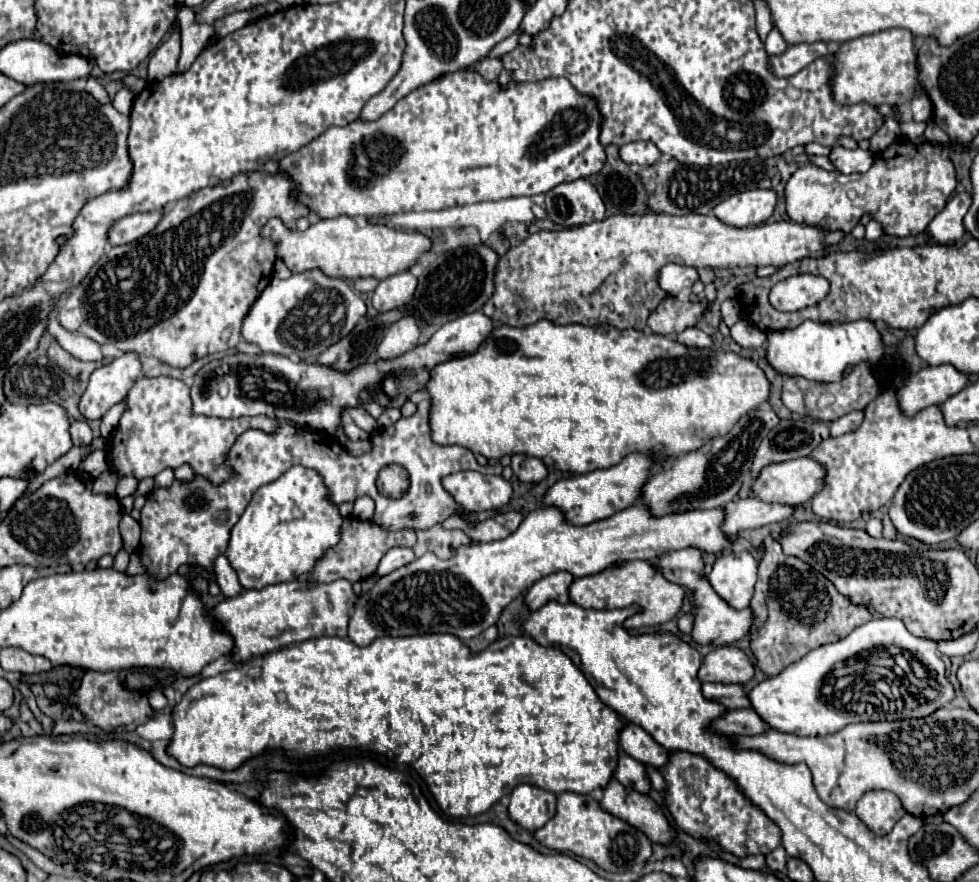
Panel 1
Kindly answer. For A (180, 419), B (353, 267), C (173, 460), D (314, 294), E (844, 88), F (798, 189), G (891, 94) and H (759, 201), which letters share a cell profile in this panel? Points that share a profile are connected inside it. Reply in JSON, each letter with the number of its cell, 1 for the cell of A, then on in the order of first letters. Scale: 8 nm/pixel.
{"A":1,"B":2,"C":1,"D":3,"E":4,"F":5,"G":4,"H":6}

